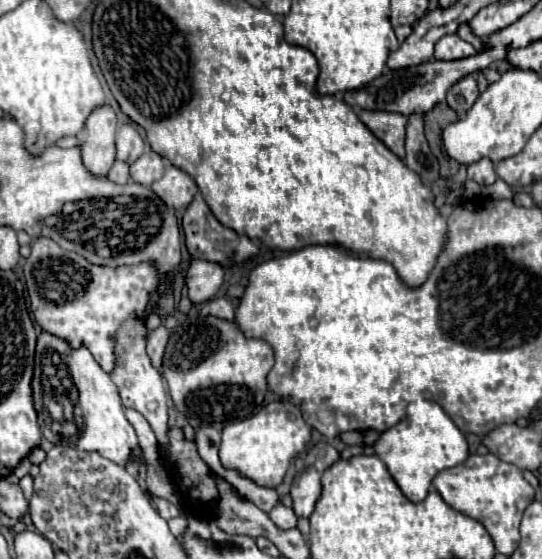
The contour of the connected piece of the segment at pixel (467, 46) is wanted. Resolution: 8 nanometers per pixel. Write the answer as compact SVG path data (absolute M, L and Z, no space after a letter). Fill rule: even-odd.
M458 34L444 36L442 40L438 40L436 50L434 50L436 60L462 60L462 58L468 58L474 54L476 54L474 46L466 40L462 40Z

